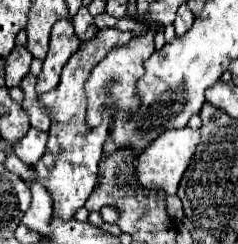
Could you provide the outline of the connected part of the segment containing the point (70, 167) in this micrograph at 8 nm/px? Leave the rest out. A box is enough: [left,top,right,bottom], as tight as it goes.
[32,30,132,218]

